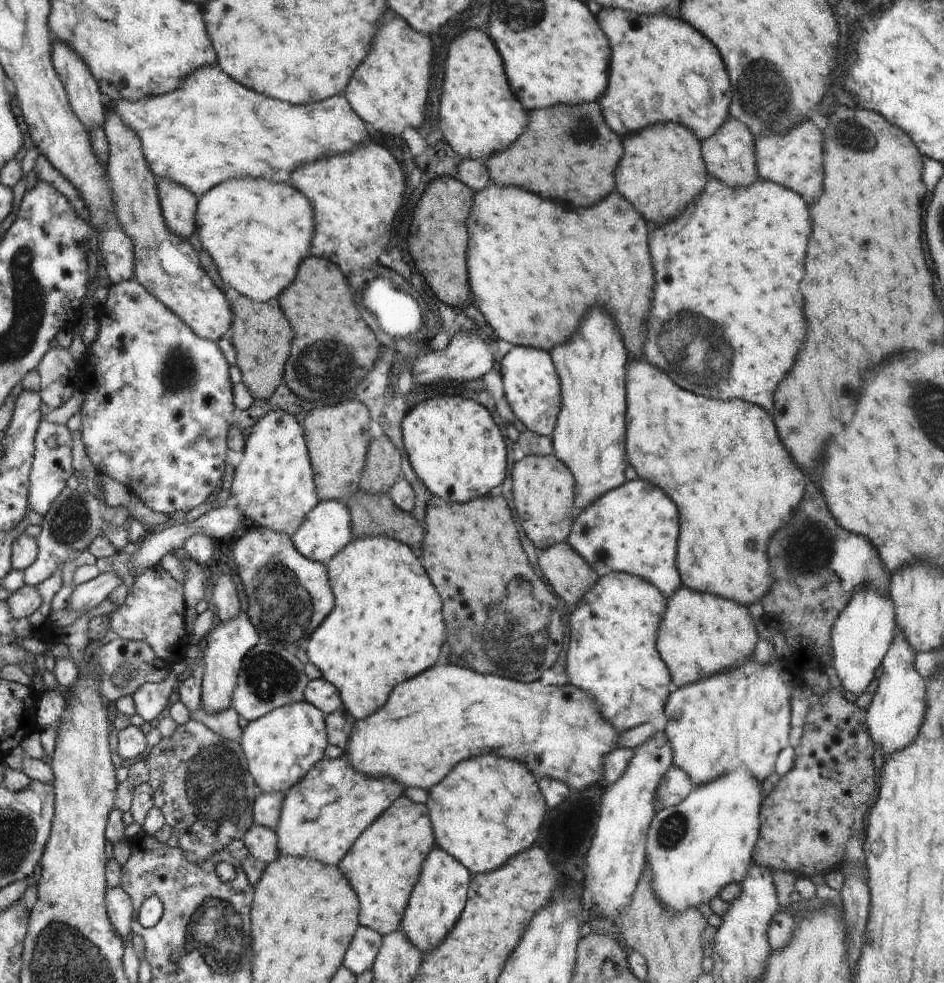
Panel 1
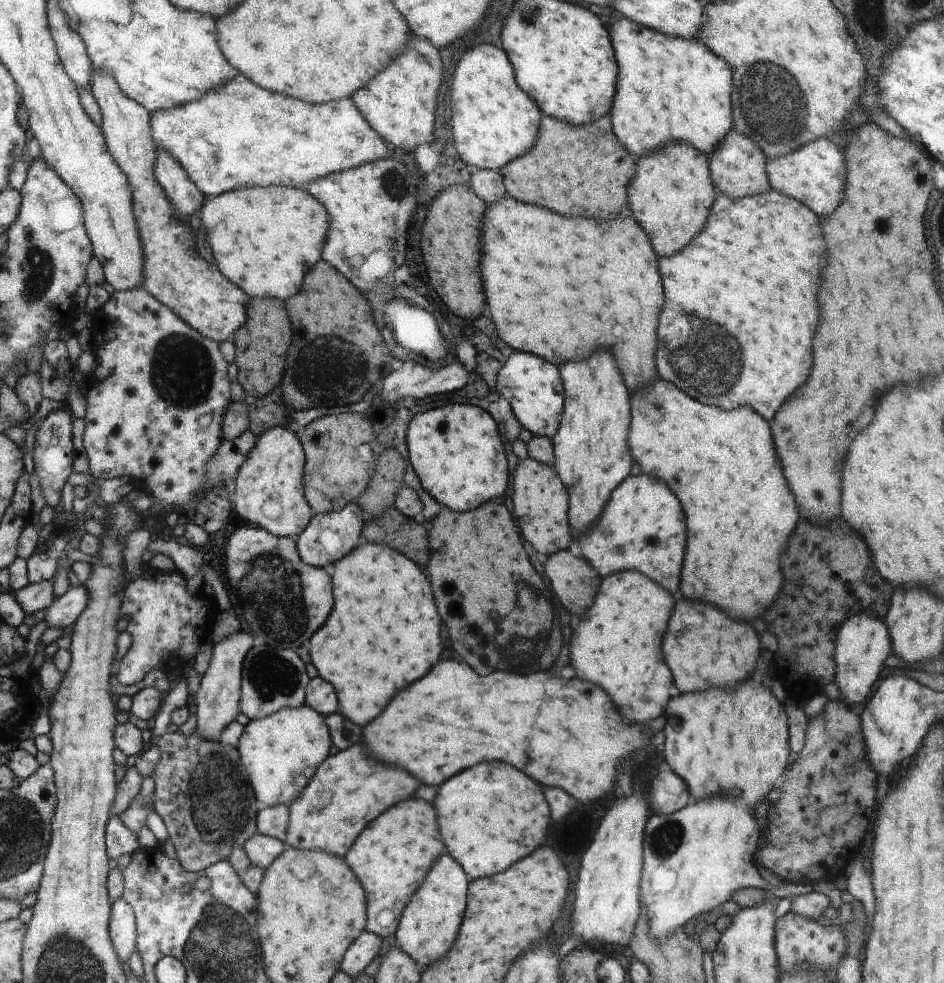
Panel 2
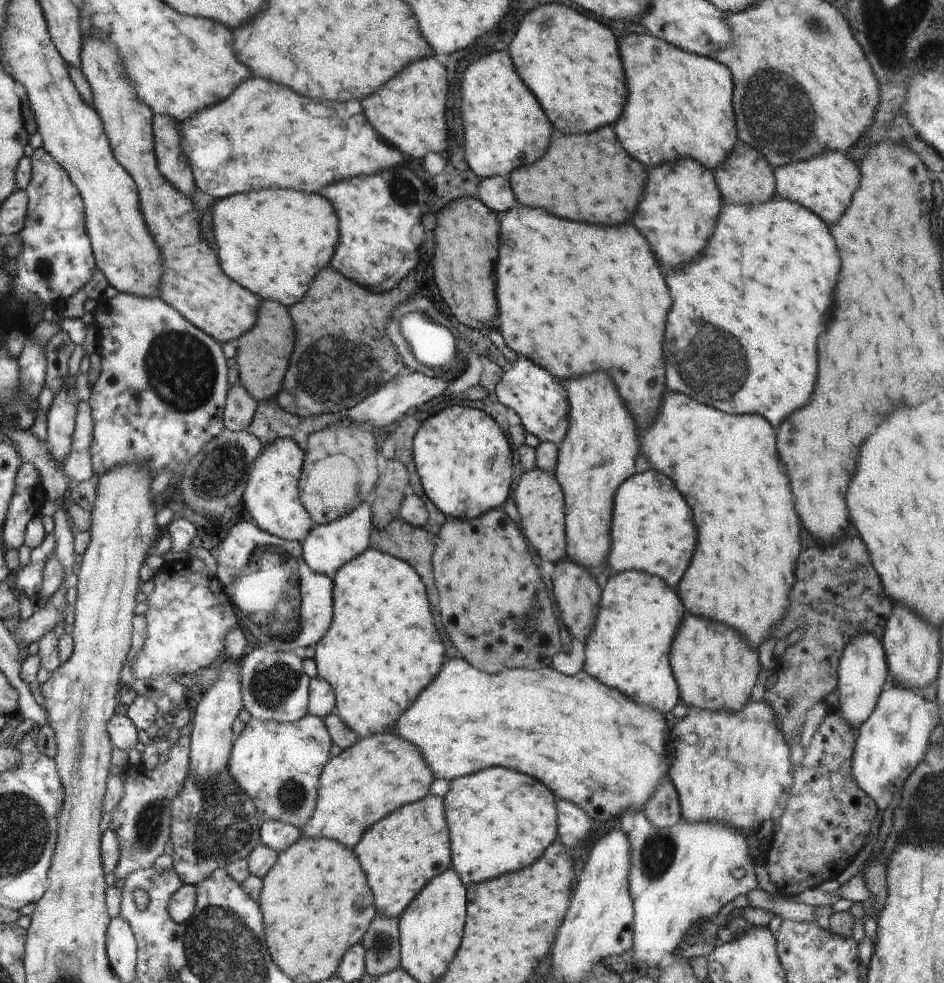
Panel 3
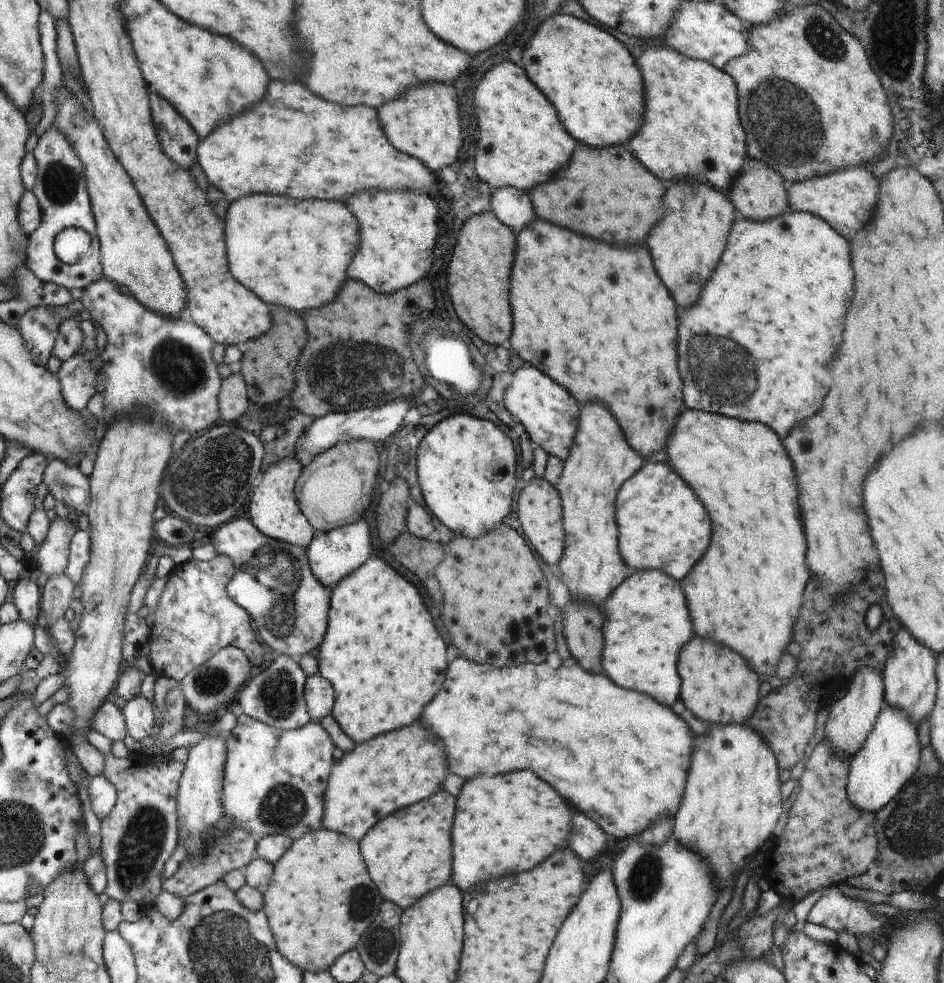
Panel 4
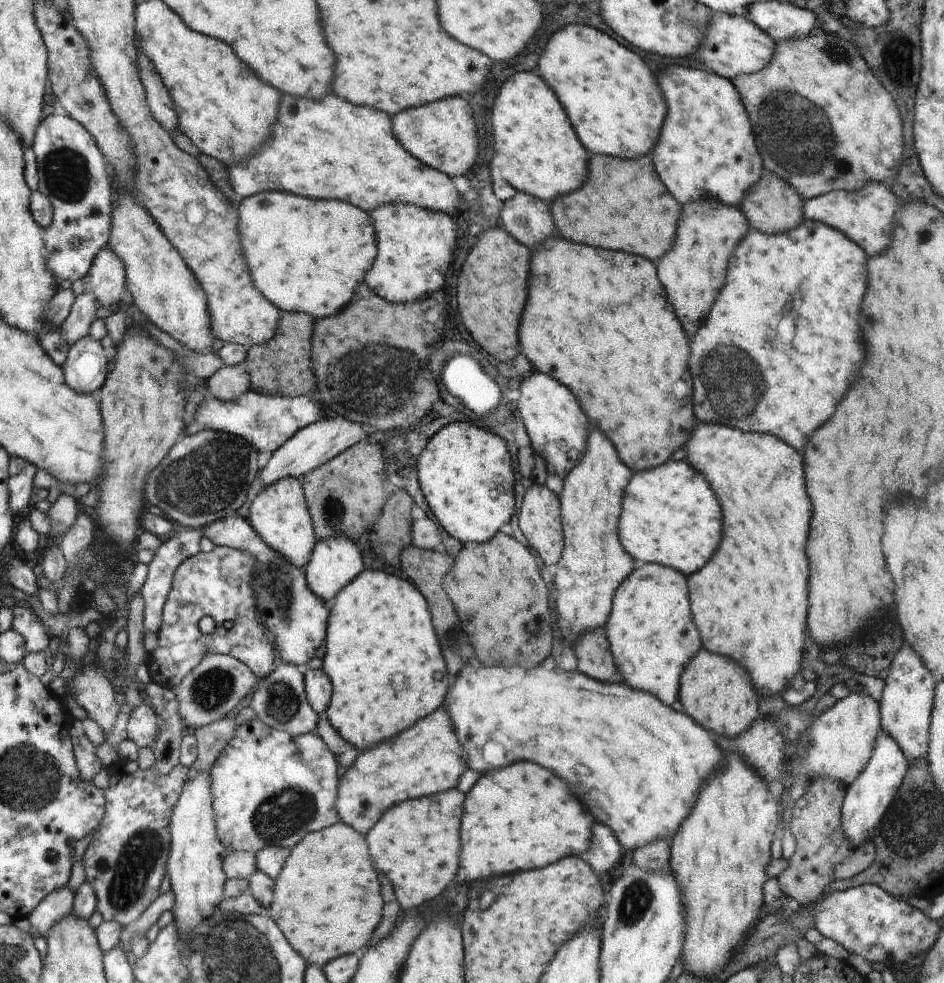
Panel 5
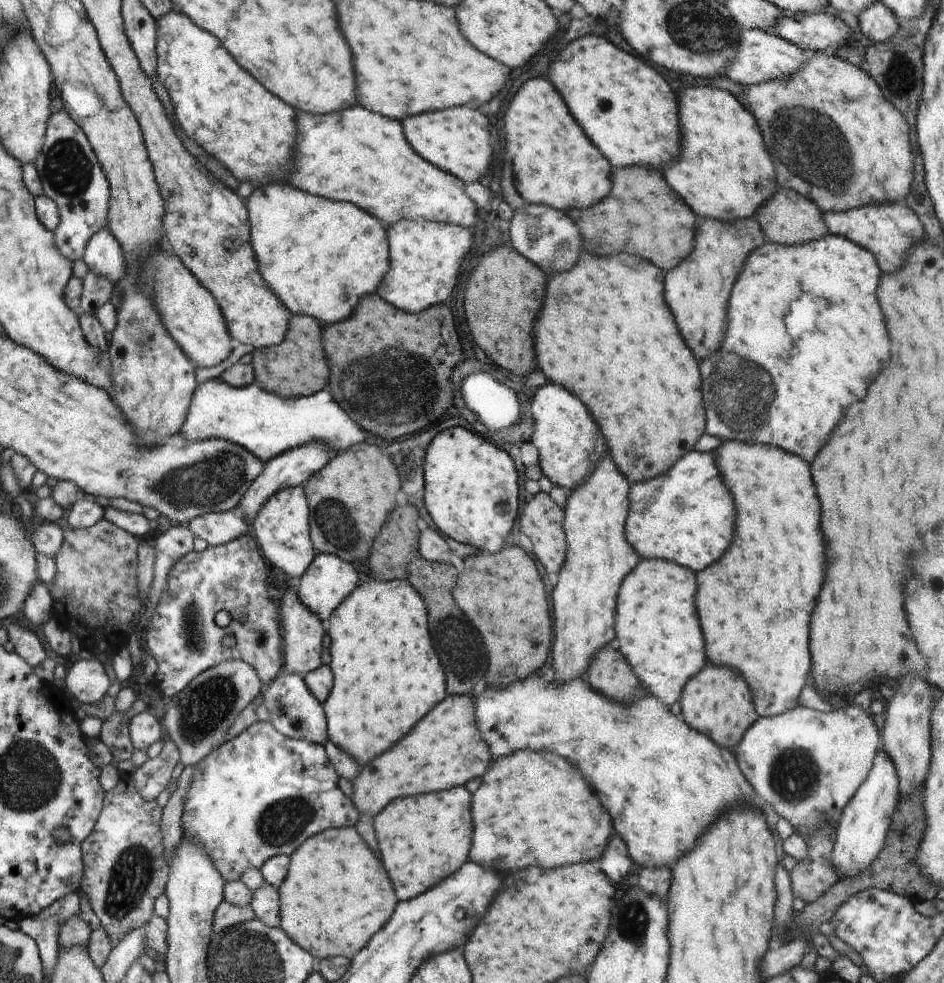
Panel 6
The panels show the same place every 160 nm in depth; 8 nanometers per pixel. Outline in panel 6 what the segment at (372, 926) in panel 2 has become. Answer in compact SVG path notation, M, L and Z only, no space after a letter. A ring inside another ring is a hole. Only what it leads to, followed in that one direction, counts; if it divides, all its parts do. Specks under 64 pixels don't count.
M462 788L445 790L438 794L414 795L392 800L373 818L373 825L379 844L378 856L384 856L392 880L396 880L396 892L400 892L400 901L414 899L423 892L430 891L438 883L458 871L468 860L470 846L473 846L474 828L470 816L470 792Z

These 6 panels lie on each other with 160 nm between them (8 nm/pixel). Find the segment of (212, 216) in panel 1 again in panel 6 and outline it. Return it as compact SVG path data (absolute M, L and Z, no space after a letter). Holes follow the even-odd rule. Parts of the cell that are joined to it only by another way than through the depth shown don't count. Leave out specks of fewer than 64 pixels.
M270 183L254 190L253 194L248 198L248 208L251 214L251 244L254 248L255 256L259 261L259 272L276 296L279 297L284 305L287 305L292 316L298 314L308 315L321 320L326 326L332 323L340 323L344 319L350 318L356 312L360 300L364 300L364 297L368 295L376 294L377 289L380 288L380 284L391 270L390 248L382 222L376 220L375 216L362 212L354 204L332 202L332 200L326 200L326 198L320 198L320 196L312 196L312 193L308 194L308 192L302 192L298 188L292 188L290 184Z

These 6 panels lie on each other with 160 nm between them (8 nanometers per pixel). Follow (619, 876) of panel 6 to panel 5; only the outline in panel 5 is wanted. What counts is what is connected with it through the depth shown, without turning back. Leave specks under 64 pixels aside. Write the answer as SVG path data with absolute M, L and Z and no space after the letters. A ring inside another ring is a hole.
M596 821L593 826L593 837L590 846L584 853L585 859L600 874L608 874L614 864L620 861L624 848L619 843L614 832L609 826Z

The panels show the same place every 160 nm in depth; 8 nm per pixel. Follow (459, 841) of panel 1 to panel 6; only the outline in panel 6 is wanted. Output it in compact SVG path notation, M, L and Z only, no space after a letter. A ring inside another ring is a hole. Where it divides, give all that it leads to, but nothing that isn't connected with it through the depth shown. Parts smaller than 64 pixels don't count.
M520 750L520 752L514 752L512 756L506 756L506 758L498 758L498 760L496 760L496 764L492 764L492 772L488 772L488 776L484 776L484 778L482 778L482 784L480 784L478 792L476 792L476 794L472 794L472 796L476 796L476 800L472 800L472 804L476 804L476 830L474 832L472 860L476 860L478 864L492 864L492 868L500 868L500 870L512 870L512 868L528 868L528 866L538 866L538 868L558 868L558 866L566 866L566 864L572 864L572 862L598 862L598 860L604 854L609 840L614 836L614 834L616 834L615 827L612 820L610 820L608 810L602 806L601 800L598 800L598 798L596 798L596 794L590 790L590 786L588 786L588 784L586 784L586 780L582 778L580 770L578 770L576 766L572 766L570 762L566 762L566 760L564 760L562 756L558 756L558 754L552 754L552 762L544 760L544 754L542 754L542 752L530 752L530 750Z

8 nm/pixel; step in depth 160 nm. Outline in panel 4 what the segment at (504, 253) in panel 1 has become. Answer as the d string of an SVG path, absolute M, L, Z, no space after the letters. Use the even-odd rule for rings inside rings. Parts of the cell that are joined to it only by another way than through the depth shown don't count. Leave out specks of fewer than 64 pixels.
M536 217L528 228L523 228L524 232L520 231L520 256L516 256L516 276L512 276L512 304L516 304L516 336L512 336L512 351L528 364L532 364L532 367L547 374L553 381L560 380L559 383L569 393L572 392L571 395L576 396L577 401L580 400L580 405L582 402L592 402L592 400L602 402L616 416L616 420L620 420L620 428L628 436L628 444L647 460L651 456L650 454L667 446L674 429L674 422L678 416L681 416L680 412L684 410L682 378L680 378L678 366L676 366L678 364L676 302L670 298L670 292L666 290L666 286L660 282L660 278L652 266L652 258L644 246L608 246L608 244L602 244L602 242L596 242L590 238L582 238L576 232L554 226L550 222Z

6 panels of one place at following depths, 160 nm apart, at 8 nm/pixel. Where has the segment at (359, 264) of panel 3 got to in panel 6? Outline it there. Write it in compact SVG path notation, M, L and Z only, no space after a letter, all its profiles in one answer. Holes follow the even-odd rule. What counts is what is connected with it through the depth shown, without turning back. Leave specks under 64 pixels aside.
M426 219L401 220L392 224L391 270L376 294L397 309L412 314L442 304L454 290L460 264L472 246L472 234L463 226Z

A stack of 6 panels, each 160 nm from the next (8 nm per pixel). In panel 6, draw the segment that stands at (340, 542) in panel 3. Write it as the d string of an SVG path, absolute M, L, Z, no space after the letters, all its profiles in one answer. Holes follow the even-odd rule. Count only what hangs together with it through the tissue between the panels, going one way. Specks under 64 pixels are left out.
M320 553L308 567L306 574L294 583L297 595L304 606L328 624L340 604L347 600L358 587L358 574L354 572L354 568L348 561L342 560L339 556Z

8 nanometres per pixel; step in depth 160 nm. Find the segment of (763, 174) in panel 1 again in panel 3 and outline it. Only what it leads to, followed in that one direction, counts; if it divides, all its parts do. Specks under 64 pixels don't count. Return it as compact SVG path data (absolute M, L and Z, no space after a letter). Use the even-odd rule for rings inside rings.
M826 151L816 155L812 160L793 162L773 169L775 176L775 192L786 199L812 210L826 224L836 224L844 210L850 206L852 194L860 182L860 170L852 160L842 156L840 152Z

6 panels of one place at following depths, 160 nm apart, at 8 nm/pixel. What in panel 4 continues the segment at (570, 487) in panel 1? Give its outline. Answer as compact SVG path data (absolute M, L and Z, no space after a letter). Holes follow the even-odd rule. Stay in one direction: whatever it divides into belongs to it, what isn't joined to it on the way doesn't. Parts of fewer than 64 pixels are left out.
M533 477L528 485L522 489L518 498L519 521L529 543L532 544L532 548L540 553L546 564L550 564L550 566L558 564L558 560L563 558L566 543L562 518L560 518L560 514L562 514L560 506L562 504L560 504L558 489L544 478Z

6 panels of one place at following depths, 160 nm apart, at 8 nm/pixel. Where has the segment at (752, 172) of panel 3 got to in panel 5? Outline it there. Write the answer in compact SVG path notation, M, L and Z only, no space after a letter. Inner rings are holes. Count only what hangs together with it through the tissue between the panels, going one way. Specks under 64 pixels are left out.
M770 171L762 172L762 176L756 186L745 196L740 207L746 213L750 229L760 231L764 234L778 235L794 230L803 223L804 198L799 192L785 180L777 177Z

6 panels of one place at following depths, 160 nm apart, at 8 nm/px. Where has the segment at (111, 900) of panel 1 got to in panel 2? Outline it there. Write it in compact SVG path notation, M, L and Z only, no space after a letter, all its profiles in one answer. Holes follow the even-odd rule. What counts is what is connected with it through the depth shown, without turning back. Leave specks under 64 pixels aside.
M118 898L112 904L110 938L120 960L127 963L131 954L135 951L137 932L134 911L124 898Z

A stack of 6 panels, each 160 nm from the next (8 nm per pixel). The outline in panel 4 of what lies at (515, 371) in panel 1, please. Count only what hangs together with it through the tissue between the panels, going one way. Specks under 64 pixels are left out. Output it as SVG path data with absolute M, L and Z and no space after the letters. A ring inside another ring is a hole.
M523 366L518 369L509 377L508 384L504 394L504 404L508 412L526 429L532 442L536 442L549 456L554 455L564 462L571 454L579 430L579 402L563 385L534 367Z

